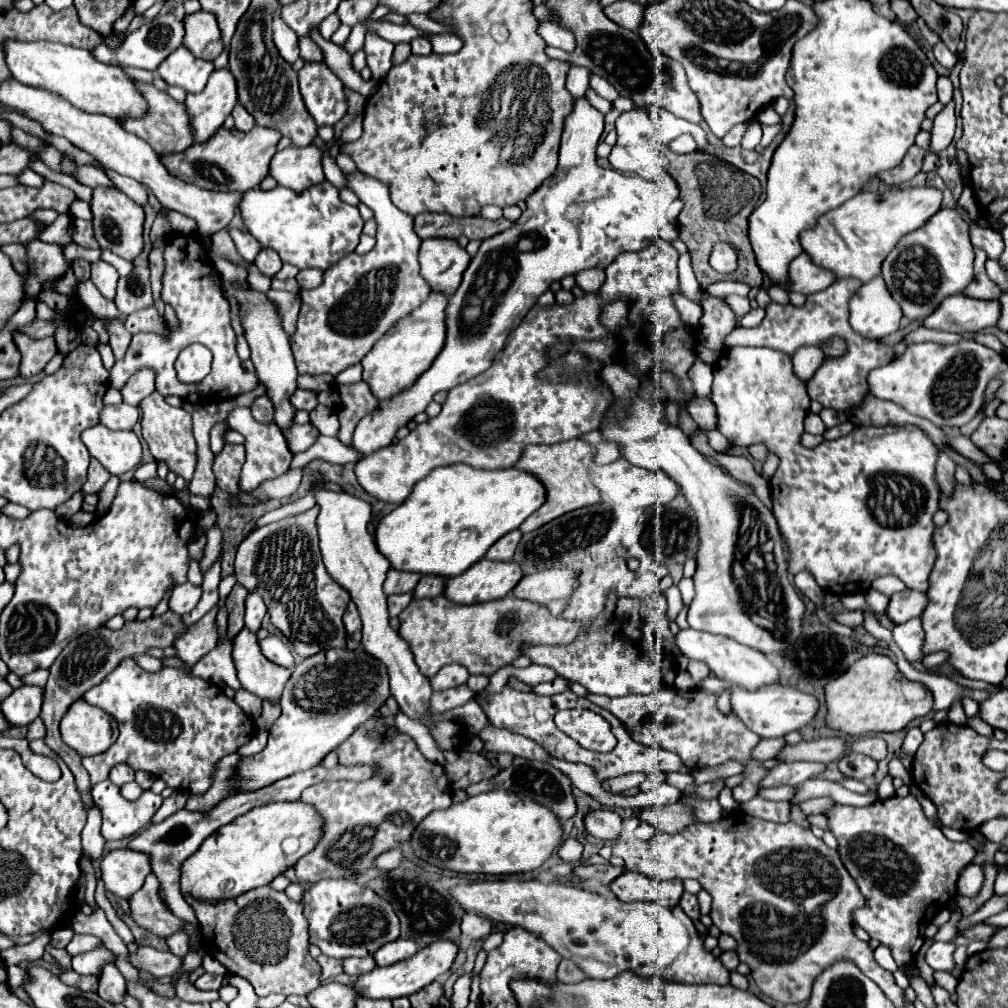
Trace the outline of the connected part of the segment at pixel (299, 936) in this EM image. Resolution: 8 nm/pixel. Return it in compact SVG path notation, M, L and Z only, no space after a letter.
M270 886L216 902L198 900L190 894L184 894L184 900L196 912L206 952L216 958L228 974L248 980L258 996L272 992L306 996L320 986L320 964L308 952L308 922L302 914L302 902L294 902L286 892Z

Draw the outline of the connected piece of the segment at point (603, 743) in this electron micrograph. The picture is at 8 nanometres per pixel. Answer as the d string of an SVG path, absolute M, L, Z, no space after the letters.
M560 710L554 716L554 722L564 734L574 738L586 750L610 752L614 748L610 724L592 710Z

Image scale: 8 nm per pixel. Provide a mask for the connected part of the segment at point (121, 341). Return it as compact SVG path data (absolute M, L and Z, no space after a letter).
M112 320L108 324L108 332L110 332L110 346L114 350L114 356L116 356L116 360L122 360L128 350L128 344L132 340L132 334L122 326L120 320Z

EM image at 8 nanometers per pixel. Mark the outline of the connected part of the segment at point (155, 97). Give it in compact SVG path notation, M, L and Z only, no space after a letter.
M136 80L134 84L136 84L138 92L144 96L144 100L148 104L148 112L142 118L128 118L120 126L124 126L132 134L144 138L152 146L156 156L160 156L160 158L166 154L184 152L192 144L192 130L188 130L188 114L184 112L184 104L178 104L174 98L168 96L168 92L156 90L148 82Z

